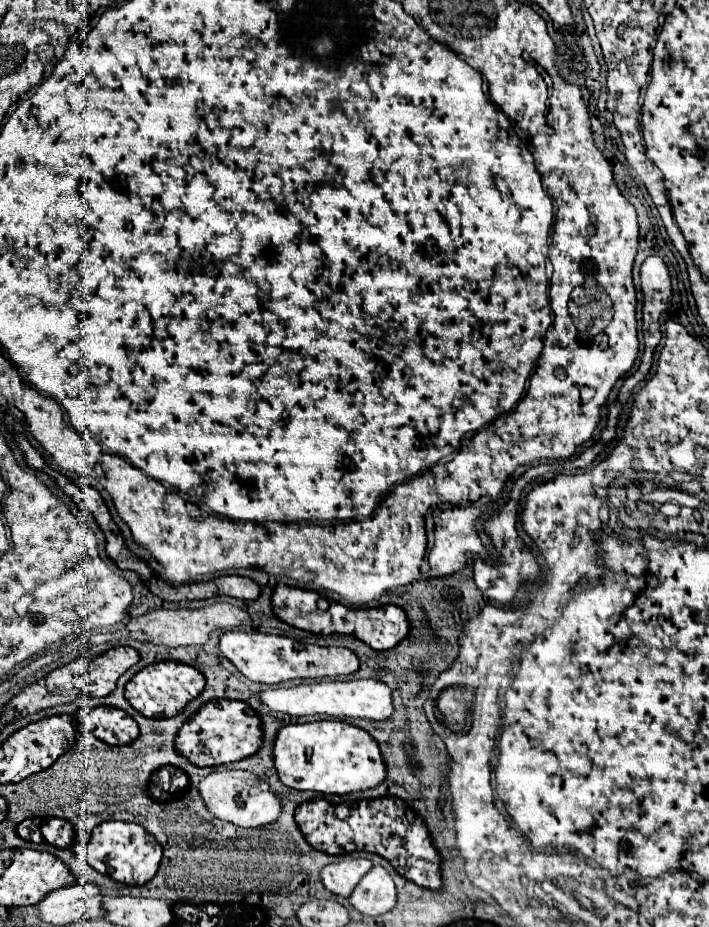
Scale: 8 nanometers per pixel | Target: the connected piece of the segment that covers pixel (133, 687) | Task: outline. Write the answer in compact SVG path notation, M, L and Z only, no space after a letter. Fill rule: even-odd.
M158 662L140 670L126 684L128 702L146 718L172 718L178 716L206 686L206 678L194 666L186 666L180 662Z

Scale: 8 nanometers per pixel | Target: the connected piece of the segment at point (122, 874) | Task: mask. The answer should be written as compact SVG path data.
M102 822L92 830L92 838L88 840L88 864L124 884L146 884L156 874L160 860L162 846L140 824Z

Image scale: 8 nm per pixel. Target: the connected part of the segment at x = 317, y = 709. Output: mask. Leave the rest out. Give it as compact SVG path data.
M346 680L346 682L320 682L310 686L276 688L260 694L260 700L276 710L290 716L314 716L326 714L332 718L368 718L368 720L388 720L394 712L392 690L380 680Z

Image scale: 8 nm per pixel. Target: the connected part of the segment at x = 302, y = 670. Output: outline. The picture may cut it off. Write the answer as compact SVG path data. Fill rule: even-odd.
M226 632L218 644L220 652L252 682L278 684L294 678L324 678L346 676L360 668L360 660L348 648L322 648L312 644L300 644L286 636L262 634L262 632Z

